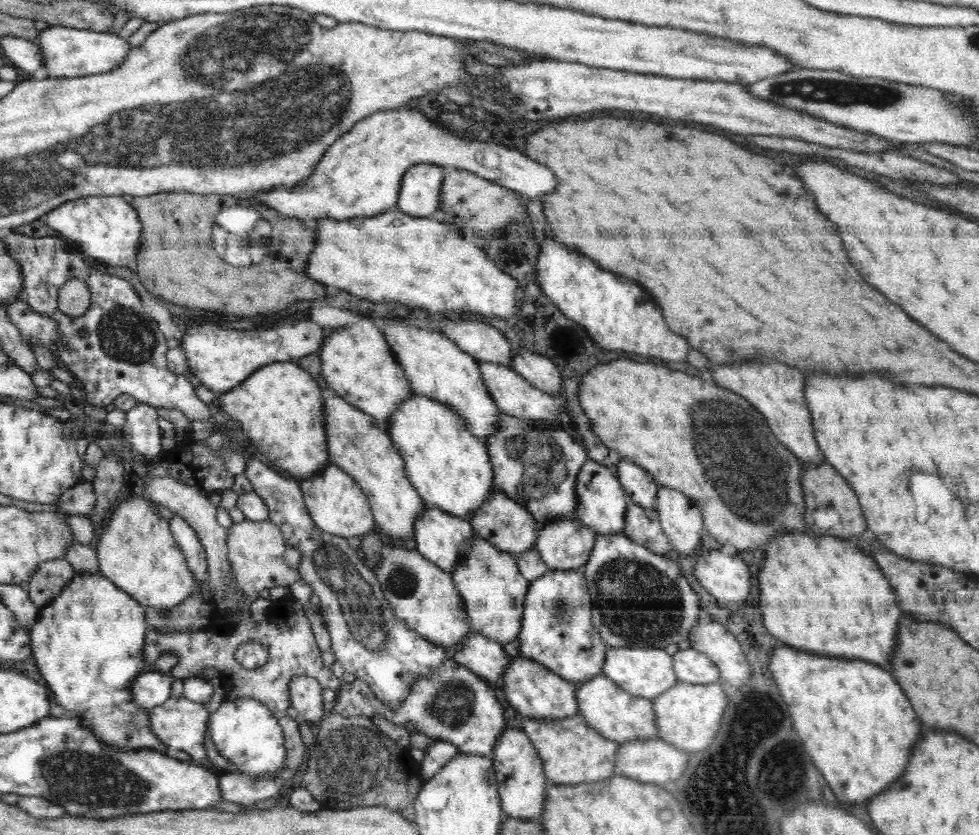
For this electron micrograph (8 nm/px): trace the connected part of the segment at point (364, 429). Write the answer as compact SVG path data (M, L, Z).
M326 391L324 399L325 433L329 460L346 471L360 485L369 500L378 532L387 534L395 544L406 546L406 538L415 538L413 526L423 500L409 481L404 459L393 446L389 433L374 425L374 417Z

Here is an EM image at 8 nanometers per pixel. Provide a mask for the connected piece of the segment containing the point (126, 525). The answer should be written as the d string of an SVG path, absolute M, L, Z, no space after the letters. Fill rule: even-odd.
M135 489L126 500L112 510L106 528L98 539L96 548L99 570L110 581L114 582L120 589L126 591L134 597L142 606L154 608L170 609L184 602L186 598L200 592L200 582L195 580L195 576L187 565L184 553L177 546L176 540L170 530L168 519L164 519L148 498Z

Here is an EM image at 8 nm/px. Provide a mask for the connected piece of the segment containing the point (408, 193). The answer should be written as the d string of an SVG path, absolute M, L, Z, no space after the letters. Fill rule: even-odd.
M416 164L408 168L400 184L395 205L404 214L426 217L441 210L440 192L447 169L438 164Z

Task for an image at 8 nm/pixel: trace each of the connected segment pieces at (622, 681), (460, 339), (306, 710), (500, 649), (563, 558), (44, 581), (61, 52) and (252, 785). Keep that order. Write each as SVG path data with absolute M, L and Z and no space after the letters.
M607 646L603 674L632 696L650 700L671 689L678 681L673 671L673 656L654 647Z
M444 319L443 334L478 362L494 362L512 367L513 350L500 330L471 319Z
M308 675L295 676L288 685L291 706L296 708L316 731L326 716L322 703L322 685Z
M470 633L461 643L456 643L454 648L454 661L462 666L466 665L492 684L502 681L503 672L511 661L502 643L480 633Z
M576 516L574 519L554 519L537 531L537 542L534 546L540 553L542 561L554 570L582 570L589 559L596 533L592 529L584 526L584 523Z
M52 559L41 562L29 578L26 586L30 599L39 609L44 608L72 580L73 566L66 559Z
M54 25L41 30L36 43L43 56L45 72L50 78L85 77L108 72L120 66L126 53L132 48L127 40L115 33Z
M226 772L219 776L221 798L250 807L262 800L277 797L278 791L284 786L284 780L278 778L270 779L250 779L240 773Z

